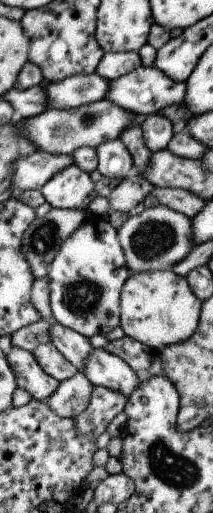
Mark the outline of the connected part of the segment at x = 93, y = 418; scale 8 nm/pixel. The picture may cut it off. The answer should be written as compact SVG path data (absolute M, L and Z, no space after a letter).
M92 387L89 403L86 408L76 415L75 431L80 434L94 435L95 438L104 430L116 413L126 404L121 392L106 387Z

